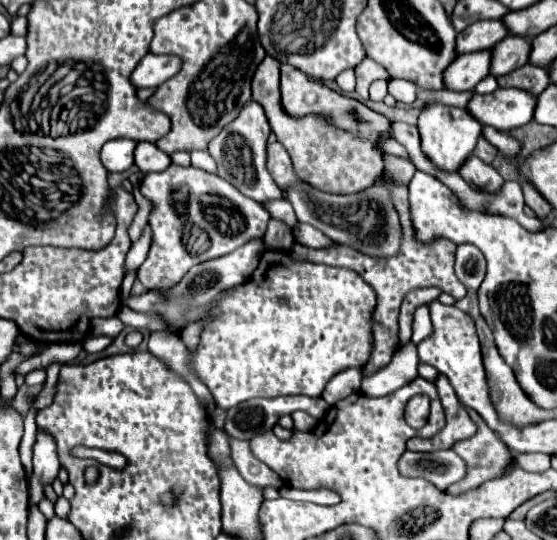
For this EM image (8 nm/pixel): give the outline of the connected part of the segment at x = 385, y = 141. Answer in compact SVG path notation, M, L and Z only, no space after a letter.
M382 136L382 150L386 150L386 152L390 152L390 154L400 154L400 156L404 156L404 158L408 158L408 154L406 154L406 150L404 150L404 146L402 144L398 144L396 140L392 140L392 138L388 138L388 136Z

